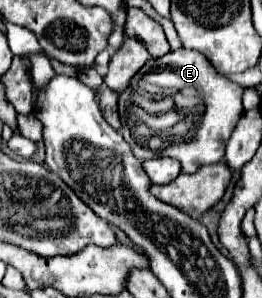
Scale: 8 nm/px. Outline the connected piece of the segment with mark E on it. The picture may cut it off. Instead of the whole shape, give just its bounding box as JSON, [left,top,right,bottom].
[124,50,244,174]

